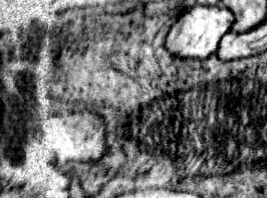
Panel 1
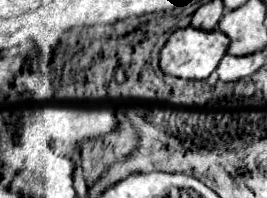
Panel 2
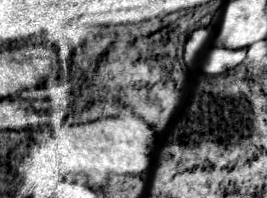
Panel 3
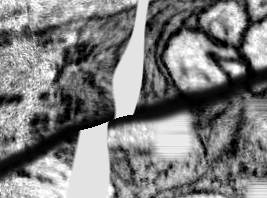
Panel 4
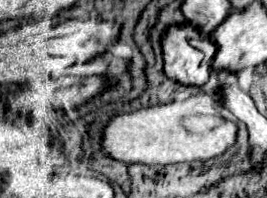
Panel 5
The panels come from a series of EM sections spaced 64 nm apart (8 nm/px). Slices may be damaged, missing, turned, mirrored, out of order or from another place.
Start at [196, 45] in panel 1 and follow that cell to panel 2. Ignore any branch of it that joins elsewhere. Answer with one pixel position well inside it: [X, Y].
[192, 55]

